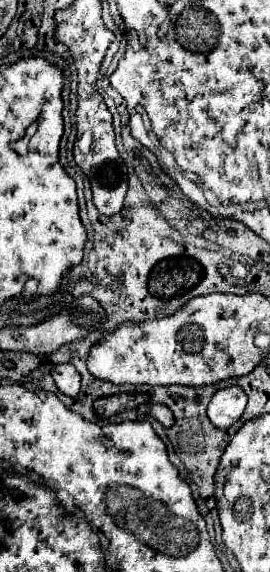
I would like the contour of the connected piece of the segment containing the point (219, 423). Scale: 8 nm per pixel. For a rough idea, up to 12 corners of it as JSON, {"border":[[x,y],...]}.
{"border":[[238,385],[212,395],[208,417],[228,429],[242,417],[246,393]]}

